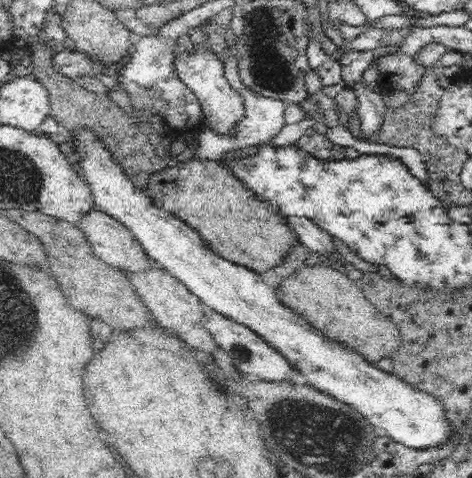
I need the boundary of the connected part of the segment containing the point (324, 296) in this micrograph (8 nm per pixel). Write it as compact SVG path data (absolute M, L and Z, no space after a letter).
M323 263L301 265L290 276L281 278L278 294L284 305L304 316L329 338L349 345L373 364L385 359L397 348L401 339L394 330L393 321L379 314L355 280Z

